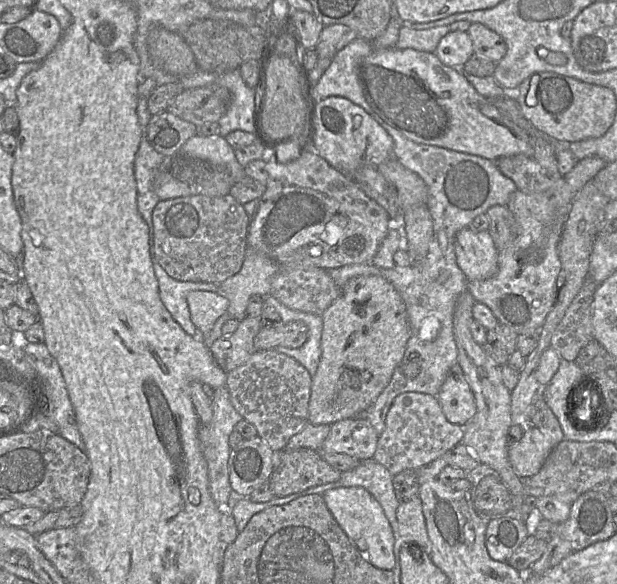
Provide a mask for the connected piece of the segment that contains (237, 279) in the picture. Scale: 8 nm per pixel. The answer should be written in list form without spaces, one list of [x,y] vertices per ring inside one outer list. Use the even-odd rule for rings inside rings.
[[[247,245],[241,269],[219,283],[217,293],[229,301],[230,319],[242,320],[253,295],[271,295],[271,278],[280,264],[264,253]]]

